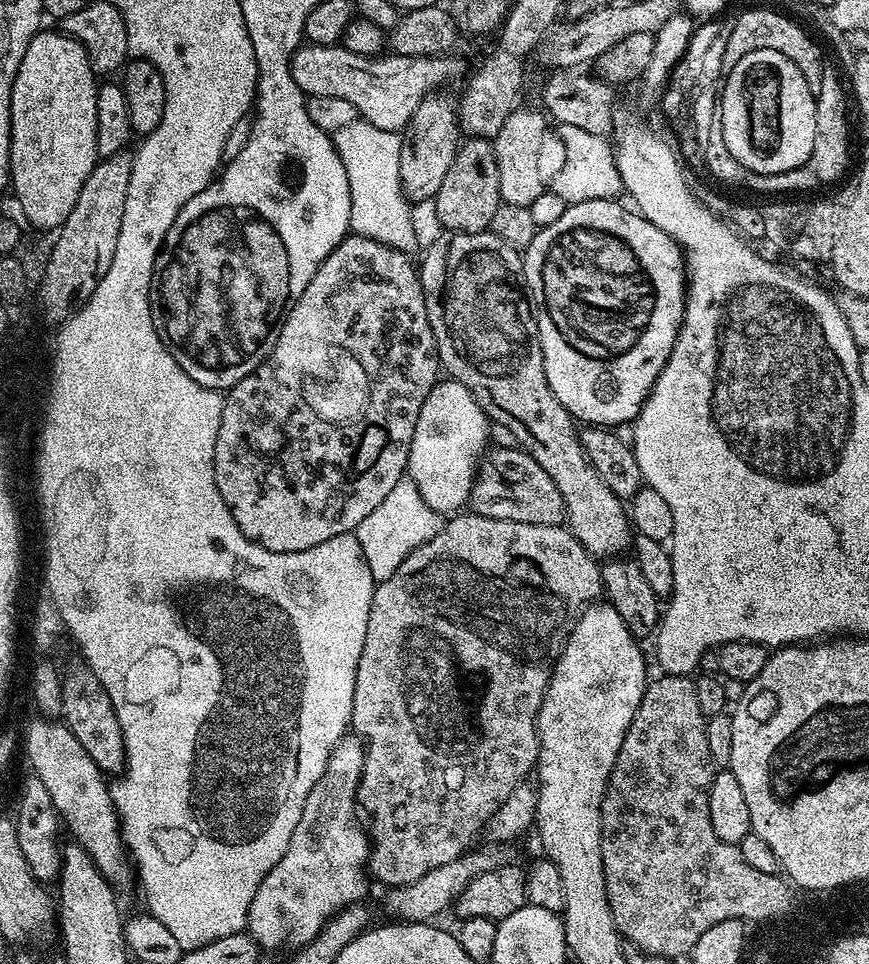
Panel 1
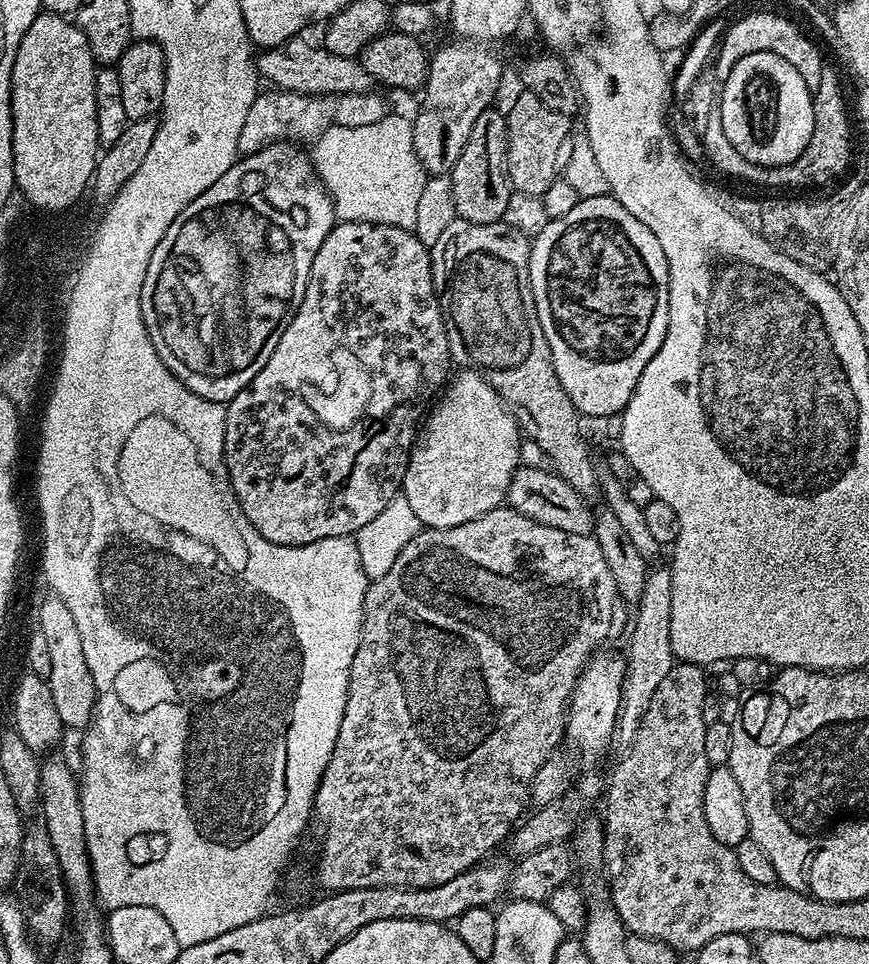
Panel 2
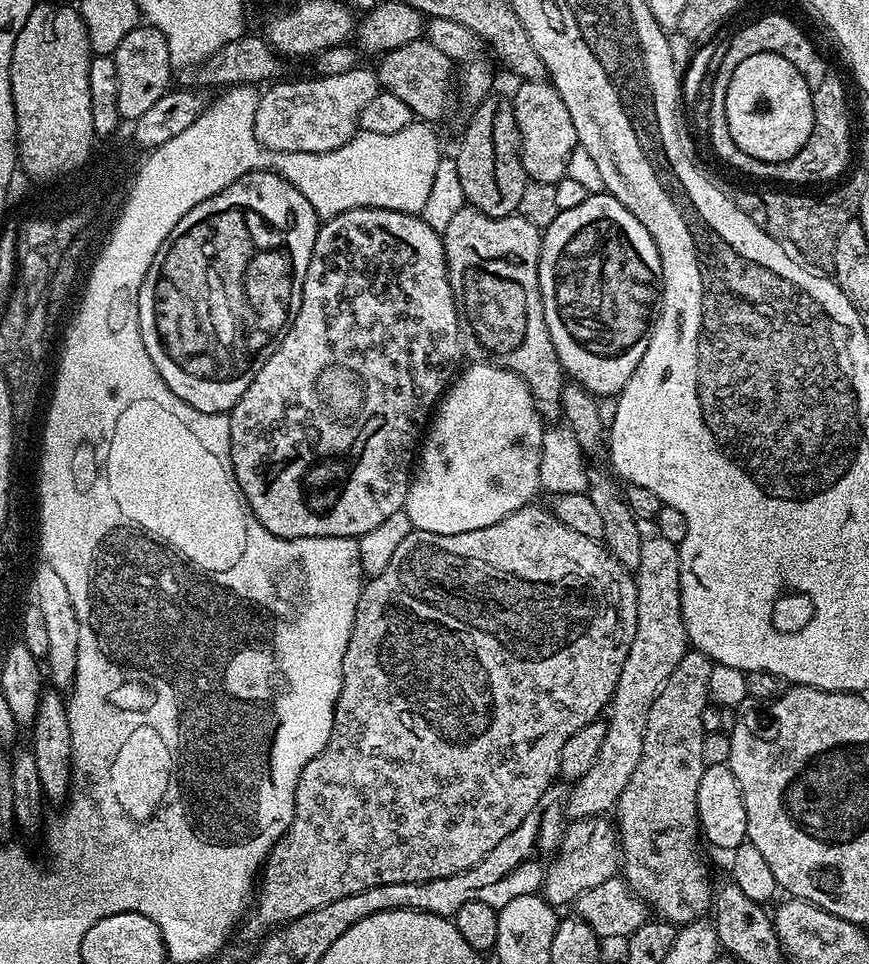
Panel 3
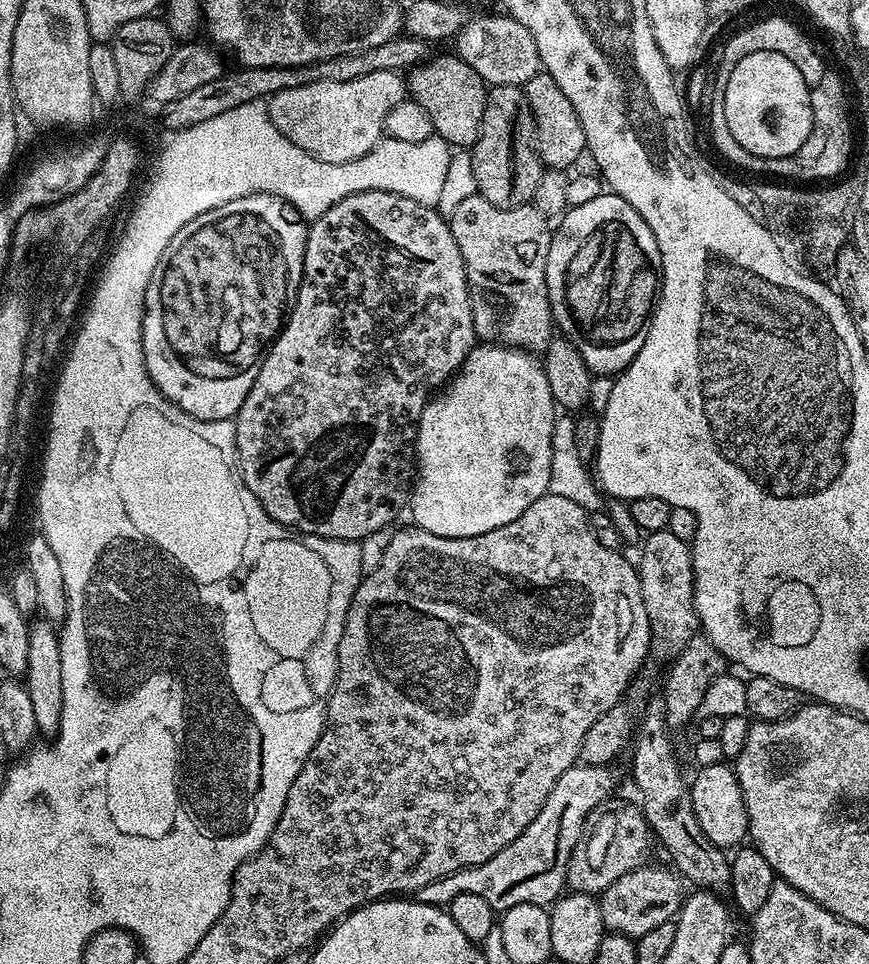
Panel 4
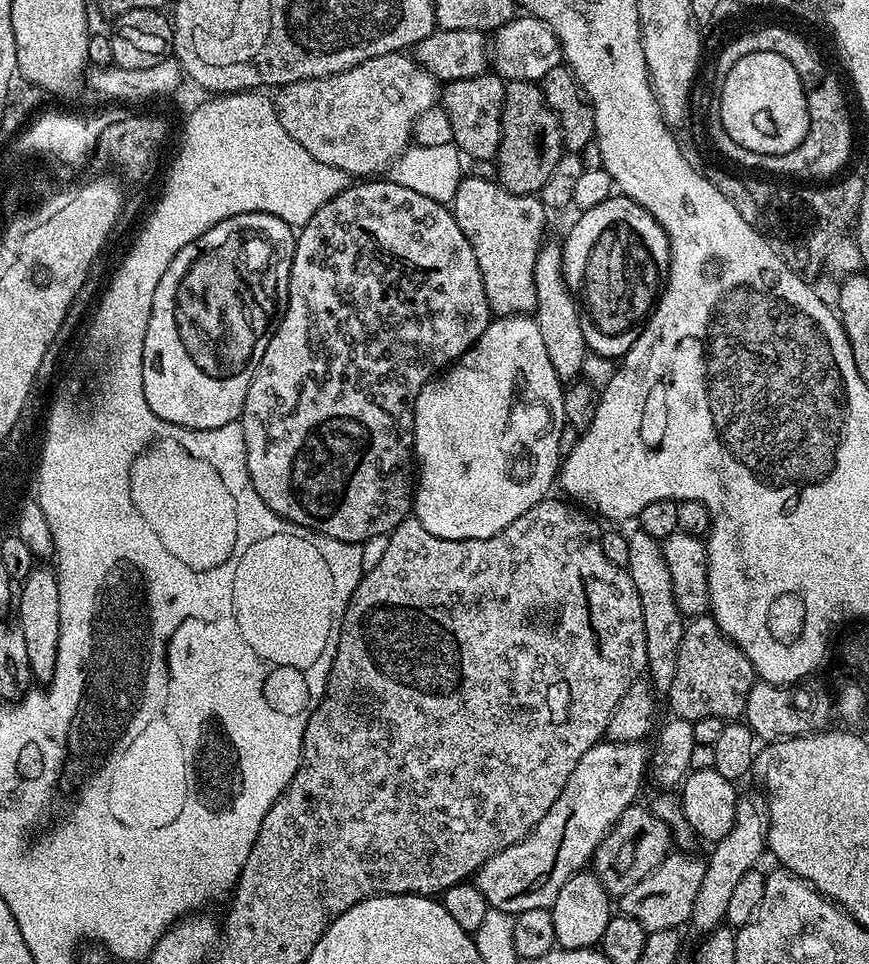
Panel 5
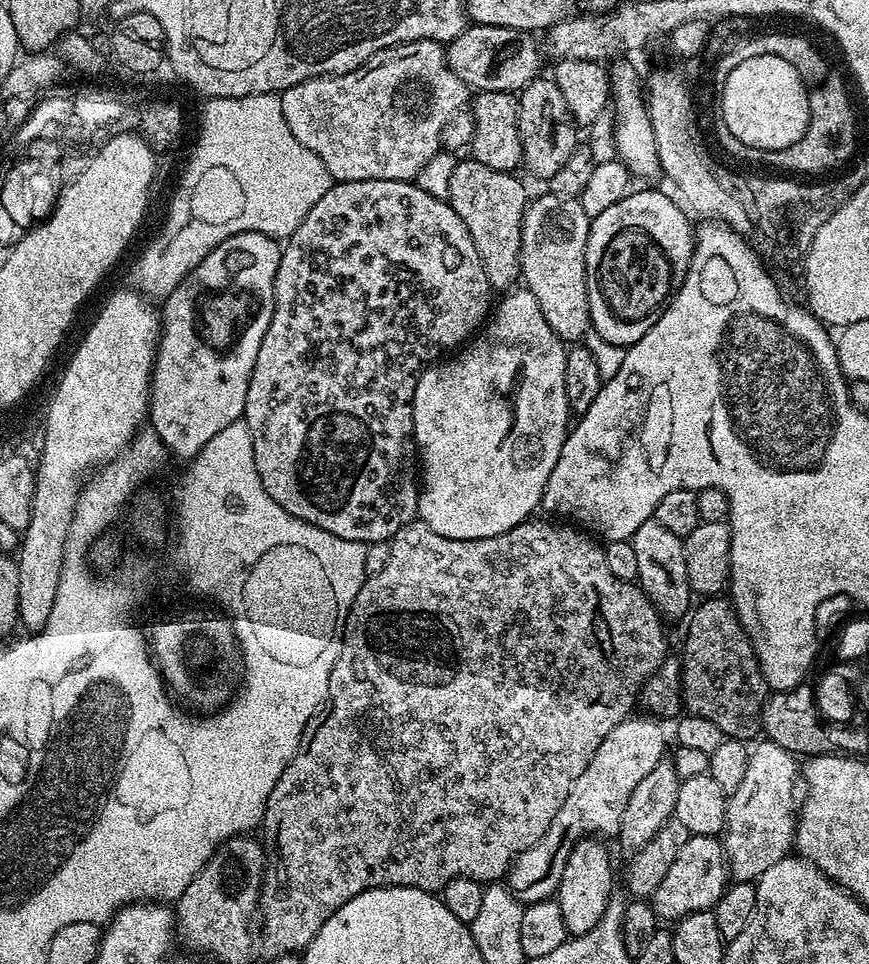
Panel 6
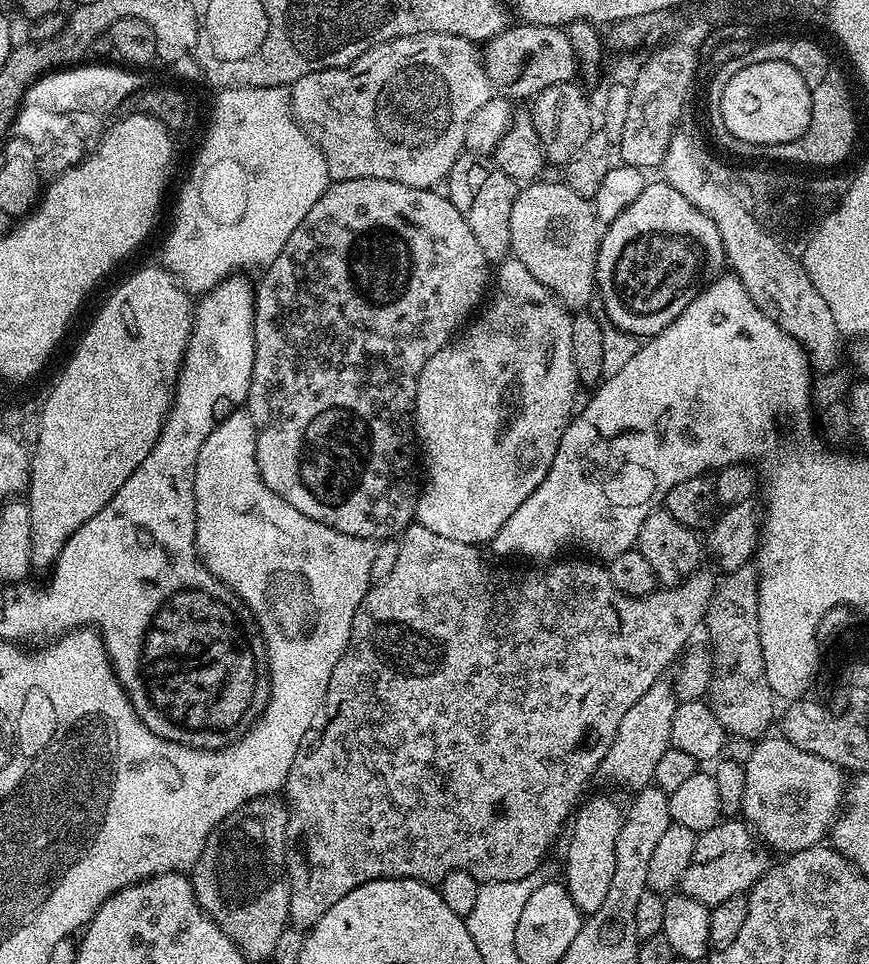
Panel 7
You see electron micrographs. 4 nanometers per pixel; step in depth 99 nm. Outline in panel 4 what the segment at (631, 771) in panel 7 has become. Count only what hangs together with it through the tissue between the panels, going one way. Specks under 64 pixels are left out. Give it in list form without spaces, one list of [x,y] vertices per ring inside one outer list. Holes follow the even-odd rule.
[[[583,762],[573,764],[566,774],[562,774],[562,778],[558,778],[558,782],[554,782],[554,790],[550,790],[546,802],[542,802],[538,818],[534,818],[534,822],[530,822],[530,826],[526,826],[526,830],[522,830],[510,846],[498,850],[494,858],[478,866],[463,868],[446,878],[429,882],[416,891],[415,900],[419,904],[447,906],[451,900],[458,898],[458,894],[478,894],[500,914],[510,906],[548,906],[559,900],[566,888],[572,851],[574,846],[578,846],[588,814],[613,795],[612,787],[616,780],[612,777],[612,770],[608,766]]]

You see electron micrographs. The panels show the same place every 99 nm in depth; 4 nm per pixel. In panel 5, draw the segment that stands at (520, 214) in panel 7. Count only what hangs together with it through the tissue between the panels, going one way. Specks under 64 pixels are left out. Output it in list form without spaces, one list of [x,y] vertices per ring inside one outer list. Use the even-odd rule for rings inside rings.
[[[545,243],[540,249],[534,266],[534,284],[536,286],[536,311],[534,319],[538,330],[542,330],[542,343],[546,345],[546,354],[554,362],[554,374],[562,382],[571,382],[581,375],[583,363],[589,354],[588,343],[582,334],[580,306],[564,277],[564,254],[559,243]]]

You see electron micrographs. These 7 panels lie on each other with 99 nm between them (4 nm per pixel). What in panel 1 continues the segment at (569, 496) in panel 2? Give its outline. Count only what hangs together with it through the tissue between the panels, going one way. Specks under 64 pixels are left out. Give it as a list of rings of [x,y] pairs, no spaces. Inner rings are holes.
[[[516,446],[511,447],[489,447],[483,453],[472,486],[471,511],[486,518],[502,518],[510,522],[563,525],[566,520],[564,503],[550,474],[546,474],[546,470],[542,470],[542,466],[538,466],[528,452]]]

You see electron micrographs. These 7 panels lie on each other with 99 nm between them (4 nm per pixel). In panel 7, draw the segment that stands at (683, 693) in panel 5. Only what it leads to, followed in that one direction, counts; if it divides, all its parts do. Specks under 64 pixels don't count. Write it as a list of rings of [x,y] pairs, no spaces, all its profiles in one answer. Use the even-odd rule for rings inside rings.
[[[752,566],[727,573],[710,598],[703,622],[703,627],[708,628],[707,643],[712,649],[712,679],[707,699],[729,737],[746,742],[763,737],[771,729],[768,727],[772,719],[778,716],[778,698],[766,679],[766,658],[762,658],[758,630],[759,581],[760,575]]]

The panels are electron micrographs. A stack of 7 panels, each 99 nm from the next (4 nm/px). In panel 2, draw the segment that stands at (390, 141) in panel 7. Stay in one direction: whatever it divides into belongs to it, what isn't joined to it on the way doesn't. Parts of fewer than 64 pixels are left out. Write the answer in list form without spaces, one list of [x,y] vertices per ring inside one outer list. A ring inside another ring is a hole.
[[[283,90],[261,91],[250,102],[250,110],[246,110],[246,119],[242,131],[238,134],[238,153],[240,156],[249,156],[265,146],[273,143],[277,138],[292,137],[297,141],[315,141],[329,127],[330,112],[325,101],[318,96],[303,96],[297,92]]]

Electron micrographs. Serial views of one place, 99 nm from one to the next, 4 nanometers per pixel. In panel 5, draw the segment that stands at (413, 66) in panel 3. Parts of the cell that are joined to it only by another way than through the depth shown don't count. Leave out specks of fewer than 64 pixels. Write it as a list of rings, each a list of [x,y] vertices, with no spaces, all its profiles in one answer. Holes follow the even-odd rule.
[[[495,74],[449,80],[442,88],[442,106],[450,118],[452,139],[459,151],[472,160],[495,161],[502,138],[505,81]]]

